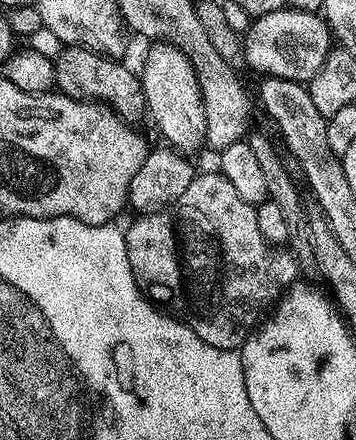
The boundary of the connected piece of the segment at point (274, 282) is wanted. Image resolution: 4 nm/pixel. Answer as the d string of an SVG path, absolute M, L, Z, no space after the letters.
M213 172L213 174L197 173L192 179L190 188L186 188L186 192L182 192L182 196L178 196L175 202L171 203L167 208L141 213L137 218L140 219L132 227L127 227L124 239L126 240L126 252L130 256L130 268L140 284L140 289L157 307L163 308L171 317L183 322L199 338L206 340L206 344L210 344L214 348L239 351L244 341L252 334L252 331L261 325L265 315L275 307L285 291L297 281L295 256L287 254L287 249L274 248L266 241L261 230L258 229L256 206L251 202L242 200L242 196L238 196L234 184L230 184L230 180L226 180L226 176L219 172Z

